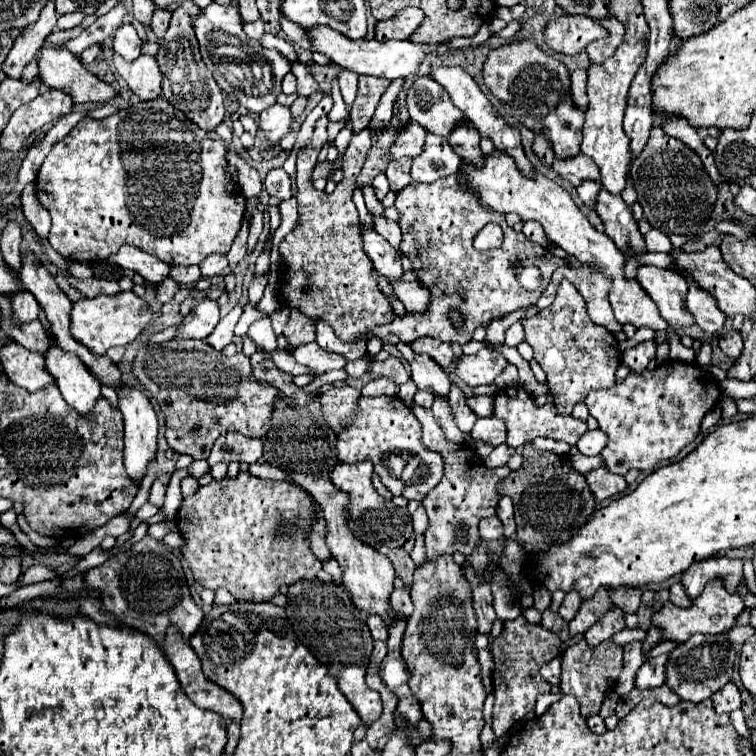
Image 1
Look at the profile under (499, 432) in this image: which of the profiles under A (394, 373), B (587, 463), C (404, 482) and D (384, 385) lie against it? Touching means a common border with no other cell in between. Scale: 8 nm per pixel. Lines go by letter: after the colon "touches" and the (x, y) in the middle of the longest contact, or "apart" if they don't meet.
A: apart
B: apart
C: apart
D: apart

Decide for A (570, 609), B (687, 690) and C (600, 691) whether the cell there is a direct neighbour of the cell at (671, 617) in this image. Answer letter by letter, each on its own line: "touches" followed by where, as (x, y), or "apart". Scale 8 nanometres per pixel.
A: apart
B: touches (699, 633)
C: apart

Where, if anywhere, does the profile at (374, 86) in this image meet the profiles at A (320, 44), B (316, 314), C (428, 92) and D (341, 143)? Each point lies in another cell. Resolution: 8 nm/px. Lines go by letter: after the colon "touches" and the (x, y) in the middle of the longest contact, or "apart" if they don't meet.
A: touches (371, 75)
B: touches (360, 131)
C: apart
D: touches (351, 129)

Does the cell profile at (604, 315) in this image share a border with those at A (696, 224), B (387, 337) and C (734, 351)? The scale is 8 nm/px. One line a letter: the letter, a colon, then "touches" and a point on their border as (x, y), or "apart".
A: apart
B: touches (553, 272)
C: apart

